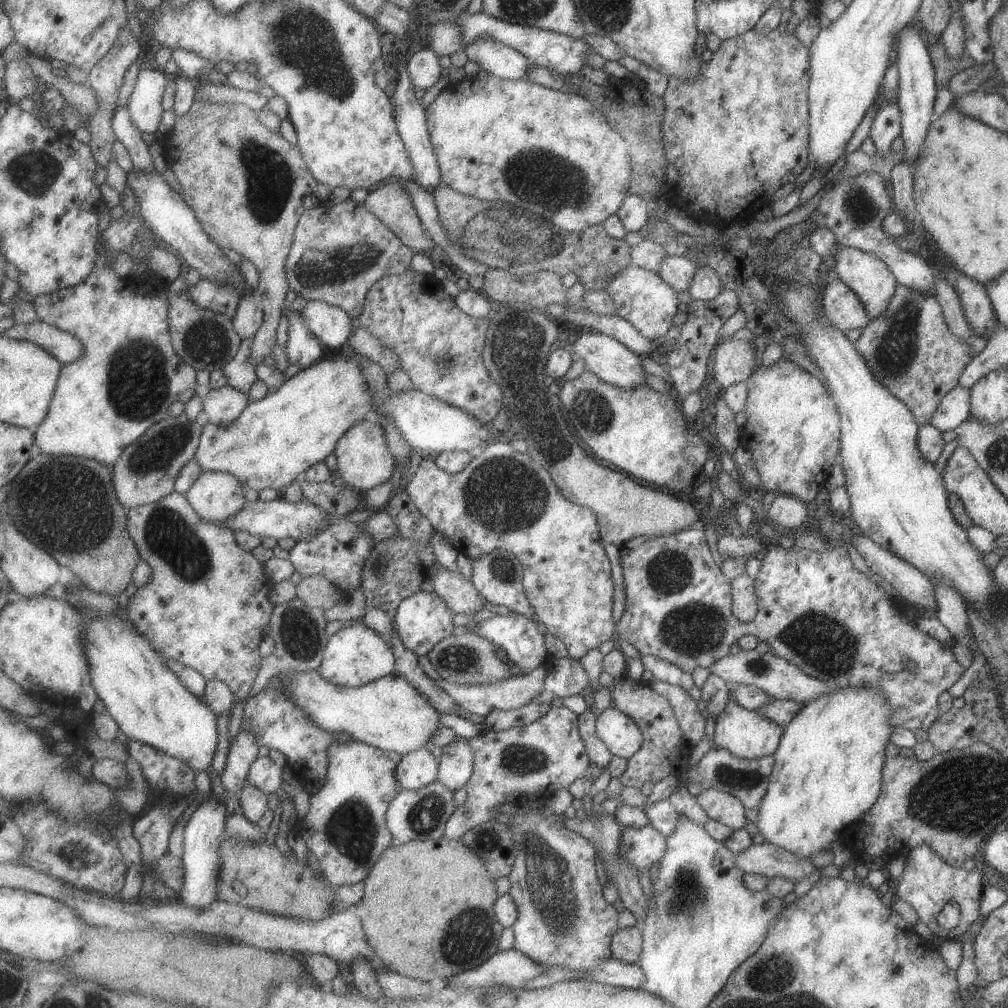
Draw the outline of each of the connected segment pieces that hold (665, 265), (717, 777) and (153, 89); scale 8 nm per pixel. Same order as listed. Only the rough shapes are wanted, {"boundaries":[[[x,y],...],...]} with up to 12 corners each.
{"boundaries":[[[687,254],[667,255],[657,274],[678,293],[688,290],[697,266]],[[712,745],[689,771],[697,783],[759,808],[773,755],[740,759]],[[141,69],[128,106],[143,132],[158,134],[171,76]]]}

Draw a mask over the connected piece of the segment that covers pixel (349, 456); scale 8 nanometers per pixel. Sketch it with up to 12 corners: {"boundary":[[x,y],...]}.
{"boundary":[[374,415],[350,428],[334,454],[360,494],[398,478]]}

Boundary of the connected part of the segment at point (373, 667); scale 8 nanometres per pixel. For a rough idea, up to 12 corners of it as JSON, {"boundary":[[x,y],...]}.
{"boundary":[[363,622],[330,636],[318,669],[362,687],[390,675],[392,646]]}

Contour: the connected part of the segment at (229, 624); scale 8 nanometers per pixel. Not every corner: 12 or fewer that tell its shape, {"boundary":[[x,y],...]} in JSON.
{"boundary":[[176,490],[132,508],[153,580],[128,618],[164,657],[253,695],[265,565]]}

